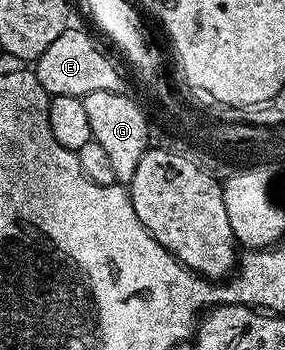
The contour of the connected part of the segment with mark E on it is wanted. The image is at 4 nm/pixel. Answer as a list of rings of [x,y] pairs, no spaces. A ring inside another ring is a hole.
[[[65,29],[57,40],[33,62],[35,79],[45,88],[49,96],[77,96],[84,98],[89,92],[122,91],[123,78],[117,67],[111,63],[111,58],[83,30]]]

